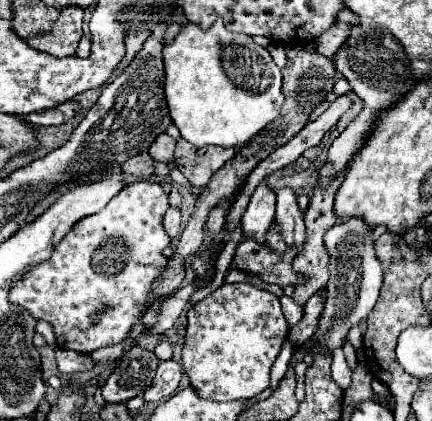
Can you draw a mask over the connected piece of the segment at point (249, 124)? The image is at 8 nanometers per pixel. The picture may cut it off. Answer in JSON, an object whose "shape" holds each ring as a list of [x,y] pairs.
{"shape":[[[216,21],[208,31],[202,31],[198,25],[192,25],[188,23],[172,43],[168,43],[164,47],[164,69],[166,69],[166,79],[164,79],[164,95],[166,95],[166,103],[168,103],[168,111],[170,111],[170,117],[172,117],[172,123],[178,127],[180,135],[190,141],[194,147],[206,147],[206,145],[220,145],[220,147],[230,147],[230,149],[240,149],[244,145],[248,145],[268,123],[276,121],[280,117],[280,107],[284,103],[284,93],[282,93],[282,73],[280,69],[276,67],[276,63],[272,61],[270,53],[256,45],[252,41],[250,35],[244,35],[244,33],[232,33],[228,31],[220,21]]]}

